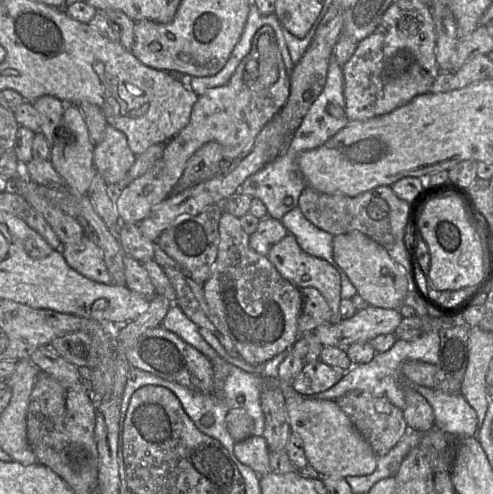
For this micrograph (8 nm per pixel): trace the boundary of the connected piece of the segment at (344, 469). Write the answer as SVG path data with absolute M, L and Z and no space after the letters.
M307 398L287 399L286 408L291 433L295 433L301 438L308 464L314 467L321 477L364 476L371 474L376 469L379 457L335 401Z

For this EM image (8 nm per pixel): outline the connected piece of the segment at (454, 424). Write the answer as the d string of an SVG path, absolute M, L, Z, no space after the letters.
M421 385L414 387L431 405L435 427L455 438L475 436L477 413L461 393L445 393Z

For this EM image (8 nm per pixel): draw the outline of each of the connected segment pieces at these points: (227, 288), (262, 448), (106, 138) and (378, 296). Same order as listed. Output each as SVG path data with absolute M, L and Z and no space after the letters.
M227 211L222 212L218 225L217 258L209 278L203 284L206 303L219 319L224 331L235 345L239 355L254 367L291 348L300 333L298 319L303 307L301 289L284 279L267 256L257 253L249 245L249 235L243 230L240 219Z
M251 436L236 443L234 453L245 465L252 468L259 476L272 471L269 461L267 442L262 436Z
M107 124L102 140L94 146L93 162L98 174L113 188L126 176L135 159L125 134Z
M359 231L333 237L333 258L349 280L371 306L399 309L409 291L408 275L379 243Z

